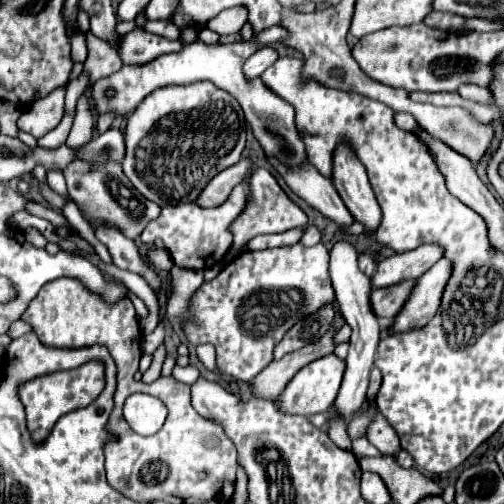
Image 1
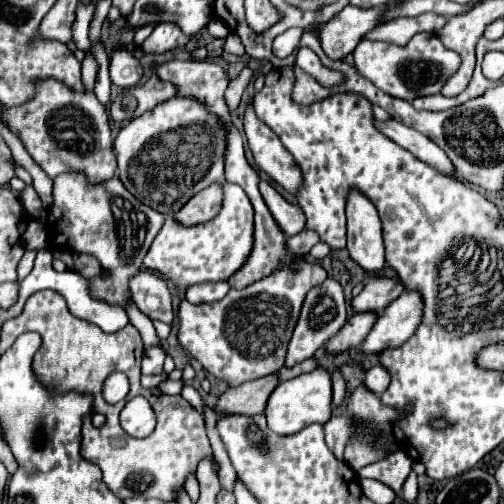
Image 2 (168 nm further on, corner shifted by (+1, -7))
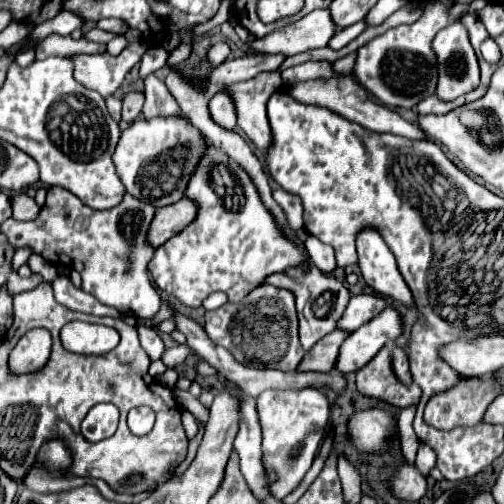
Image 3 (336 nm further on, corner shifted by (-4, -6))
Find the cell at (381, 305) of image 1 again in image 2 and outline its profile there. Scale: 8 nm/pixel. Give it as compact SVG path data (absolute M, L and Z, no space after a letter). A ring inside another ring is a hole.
M365 311L365 313L355 313L347 323L345 327L329 341L325 343L325 347L331 351L331 353L339 353L339 351L345 351L349 347L357 347L365 341L365 337L369 335L371 327L375 325L375 319L377 319L377 313L373 311Z

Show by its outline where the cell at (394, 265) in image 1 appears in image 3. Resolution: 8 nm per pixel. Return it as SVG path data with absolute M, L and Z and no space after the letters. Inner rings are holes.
M358 294L352 296L342 318L338 320L338 330L350 330L354 332L356 328L360 328L362 324L366 324L368 320L372 320L374 316L378 316L382 310L386 308L386 300L378 298L378 296L370 296L370 294Z

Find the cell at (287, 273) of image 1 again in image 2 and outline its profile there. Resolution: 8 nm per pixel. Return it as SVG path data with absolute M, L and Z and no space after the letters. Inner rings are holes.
M297 255L293 263L301 265L297 269L277 269L273 275L267 275L241 291L229 289L221 301L193 305L183 299L179 303L179 343L209 375L225 381L229 387L239 387L245 381L265 377L283 367L287 343L307 293L329 277L319 263L309 263L303 255Z

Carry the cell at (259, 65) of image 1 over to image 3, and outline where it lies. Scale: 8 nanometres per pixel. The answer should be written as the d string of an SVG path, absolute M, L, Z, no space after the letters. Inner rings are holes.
M222 92L214 94L214 96L210 98L208 108L210 108L210 118L212 118L218 126L222 126L222 128L226 128L226 130L234 130L234 128L236 128L234 102L230 102L230 96L228 96L228 94L222 94Z

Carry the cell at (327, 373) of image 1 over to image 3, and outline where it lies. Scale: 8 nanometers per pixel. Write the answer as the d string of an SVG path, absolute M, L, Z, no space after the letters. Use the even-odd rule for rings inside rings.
M306 388L306 390L288 390L288 392L266 390L258 396L256 410L258 410L260 426L262 426L262 464L264 464L264 472L266 474L270 474L270 472L276 474L276 480L272 480L272 482L266 476L268 490L276 500L282 500L284 496L288 496L292 490L298 488L304 474L312 466L312 460L316 456L316 450L318 450L320 440L324 438L324 432L326 432L326 426L328 426L330 402L328 402L328 398L322 390L310 390L310 388Z

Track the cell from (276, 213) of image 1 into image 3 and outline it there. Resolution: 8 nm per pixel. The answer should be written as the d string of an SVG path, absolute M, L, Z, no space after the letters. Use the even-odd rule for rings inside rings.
M282 188L274 190L272 196L274 196L274 200L278 202L278 206L284 210L288 226L290 226L294 232L300 230L300 228L302 228L302 200L300 200L296 194L290 194L290 192L282 190Z

